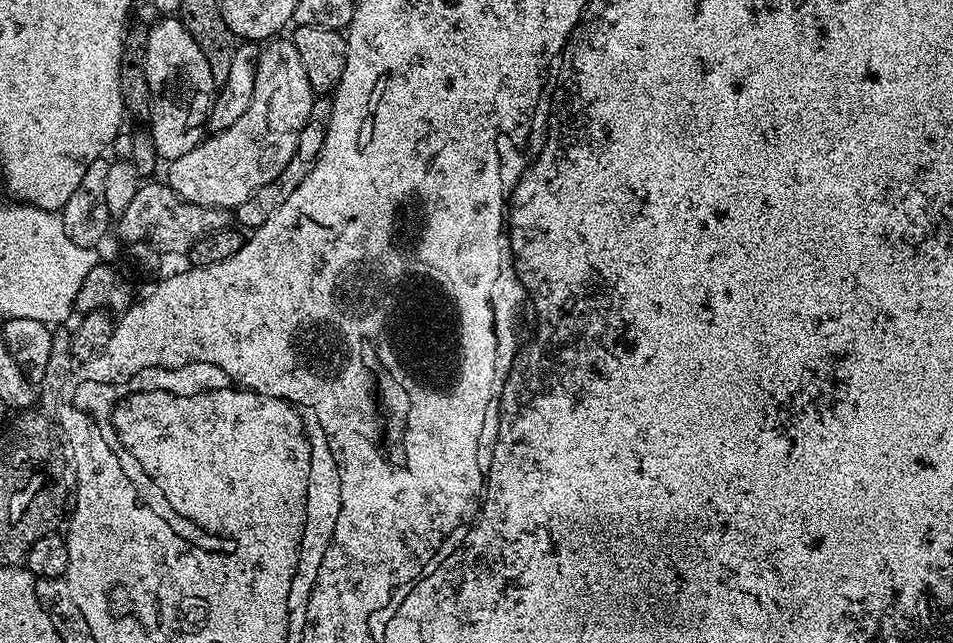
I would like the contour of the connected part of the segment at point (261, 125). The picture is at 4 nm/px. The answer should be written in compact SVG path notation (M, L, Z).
M273 38L260 48L258 66L254 74L254 98L250 98L250 107L246 114L221 132L212 132L200 141L190 154L182 154L182 158L171 161L167 165L166 183L186 202L201 204L207 208L227 208L234 210L254 190L262 190L266 182L274 182L282 170L296 154L300 131L310 124L314 93L310 86L310 78L306 78L306 66L302 66L302 58L298 50L288 38Z

